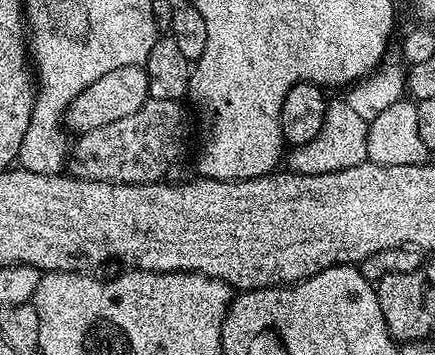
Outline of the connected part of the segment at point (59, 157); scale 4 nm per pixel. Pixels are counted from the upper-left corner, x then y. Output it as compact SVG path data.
M45 39L45 71L35 71L35 98L33 100L33 116L29 127L45 127L45 163L29 163L24 168L31 173L47 173L56 175L66 166L71 147L65 144L66 132L63 130L65 110L91 85L91 81L99 81L103 73L111 73L111 69L123 69L123 65L144 65L151 53L151 45L157 39Z

